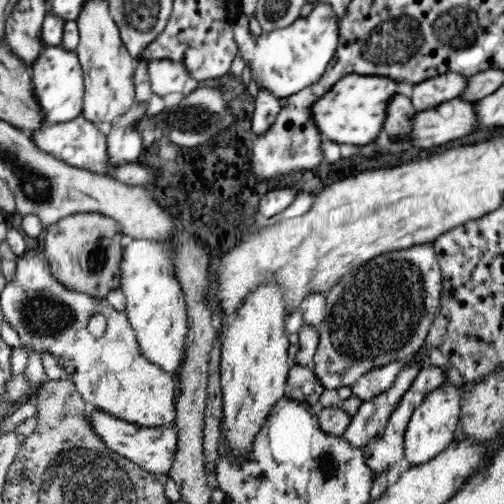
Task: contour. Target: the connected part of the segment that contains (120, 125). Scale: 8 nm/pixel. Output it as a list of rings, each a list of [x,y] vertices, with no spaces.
[[[136,101],[136,106],[130,108],[122,117],[115,120],[108,134],[108,153],[115,166],[124,162],[139,160],[145,149],[144,138],[139,130],[148,112],[146,102]]]

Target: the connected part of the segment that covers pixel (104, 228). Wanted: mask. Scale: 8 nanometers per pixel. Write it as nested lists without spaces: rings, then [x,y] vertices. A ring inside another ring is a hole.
[[[94,212],[71,214],[48,226],[40,239],[50,276],[68,290],[104,298],[119,287],[119,262],[127,240],[114,219]]]

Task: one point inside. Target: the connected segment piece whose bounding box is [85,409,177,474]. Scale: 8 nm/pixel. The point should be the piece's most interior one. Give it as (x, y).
(153, 449)

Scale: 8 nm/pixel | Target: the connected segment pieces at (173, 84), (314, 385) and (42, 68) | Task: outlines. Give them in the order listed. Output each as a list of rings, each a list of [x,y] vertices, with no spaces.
[[[170,59],[153,60],[149,64],[151,89],[158,97],[172,92],[184,92],[186,82],[190,80],[190,69],[182,61]]]
[[[292,363],[285,386],[285,396],[309,406],[318,407],[318,397],[325,388],[318,381],[312,366]]]
[[[62,45],[48,46],[32,66],[32,86],[47,124],[66,123],[82,116],[85,83],[76,51],[70,51]]]

